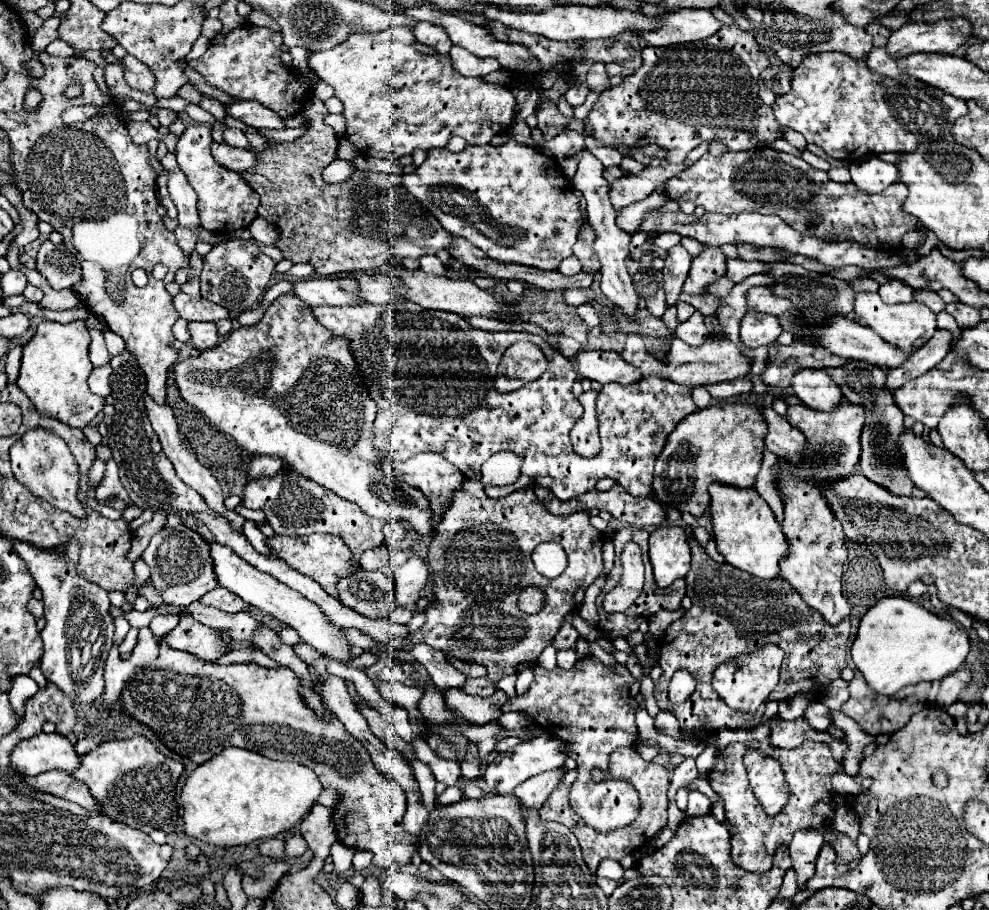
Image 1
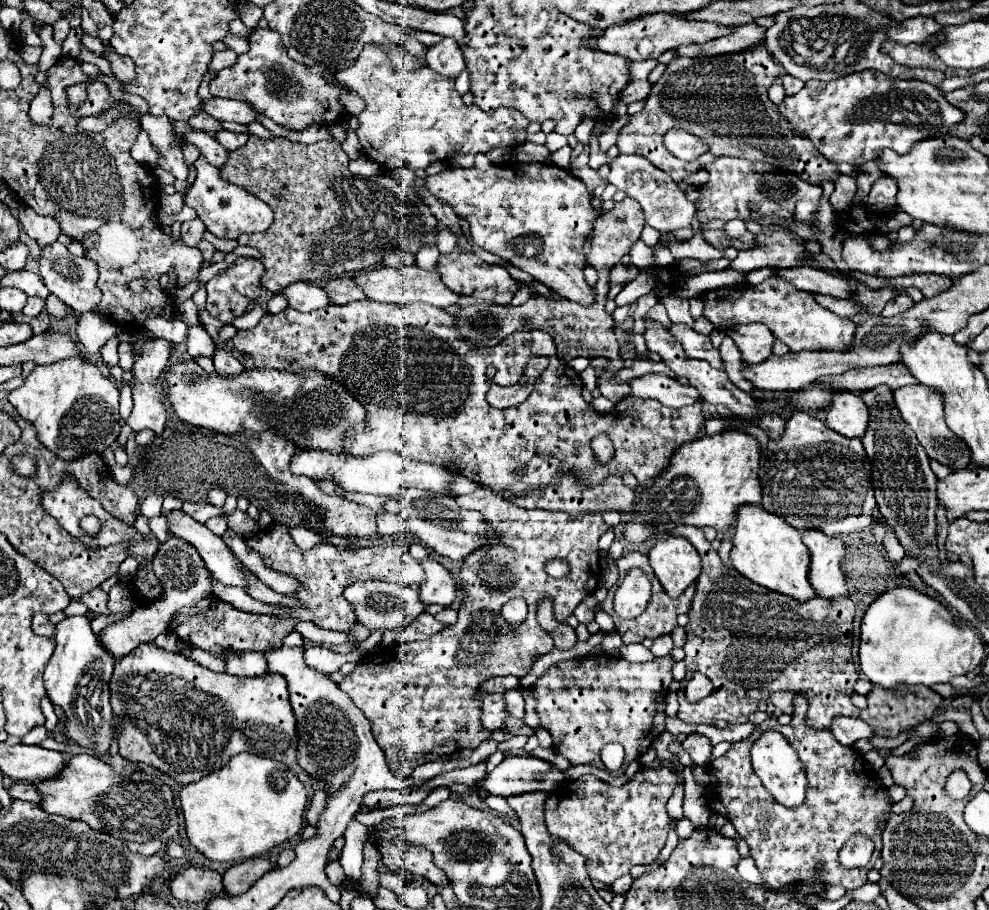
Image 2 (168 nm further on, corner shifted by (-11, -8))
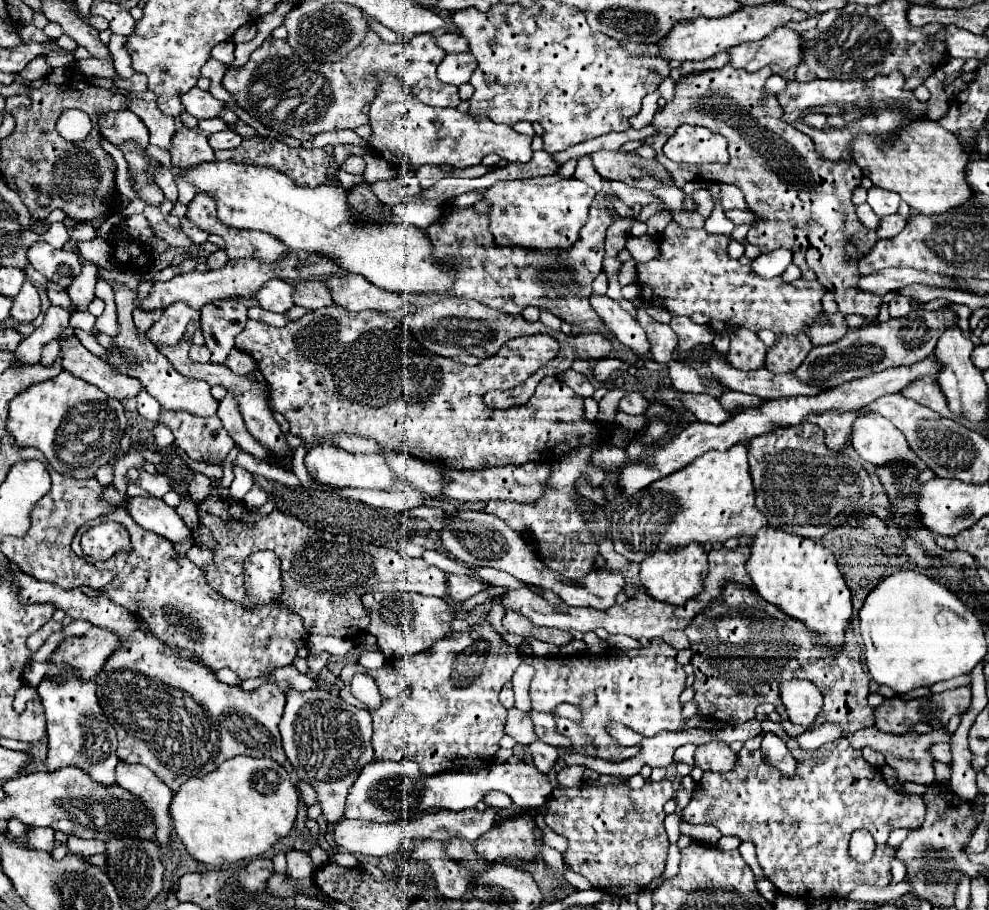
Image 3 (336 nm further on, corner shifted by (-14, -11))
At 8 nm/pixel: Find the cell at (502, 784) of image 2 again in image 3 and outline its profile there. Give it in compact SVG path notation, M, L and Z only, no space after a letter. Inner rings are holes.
M374 761L366 765L352 785L346 799L346 819L364 819L374 823L390 823L396 821L398 815L406 815L406 811L426 811L430 807L464 811L474 809L478 801L484 799L490 791L502 791L512 797L516 807L542 807L552 795L550 777L540 773L532 763L492 763L488 767L480 767L474 771L446 771L432 777L420 777L418 765L414 761Z

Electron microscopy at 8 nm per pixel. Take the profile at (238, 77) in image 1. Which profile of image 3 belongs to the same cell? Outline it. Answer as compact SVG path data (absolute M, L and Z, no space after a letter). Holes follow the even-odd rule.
M370 31L362 39L362 43L350 53L350 59L344 59L344 61L338 61L338 63L332 63L332 65L330 63L304 63L284 39L268 37L250 55L250 61L246 65L232 67L224 73L222 85L236 99L236 103L242 109L246 109L252 117L256 117L262 125L266 125L274 131L286 133L294 139L312 139L314 135L318 135L322 131L356 129L356 127L366 123L366 115L362 113L362 109L364 109L364 105L368 105L374 99L374 95L376 95L374 87L378 87L376 79L372 77L374 71L386 71L386 73L398 75L400 79L404 79L406 89L426 105L432 105L432 107L458 107L458 103L460 103L458 87L456 85L446 85L436 77L436 67L444 59L444 55L446 53L440 47L436 47L436 43L432 41L432 37L428 33L418 35L408 43L390 45L390 43L382 41L374 31Z

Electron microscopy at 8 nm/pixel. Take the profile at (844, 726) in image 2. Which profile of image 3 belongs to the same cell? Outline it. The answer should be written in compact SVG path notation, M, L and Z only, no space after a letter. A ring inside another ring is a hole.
M868 727L860 729L856 733L850 733L848 741L852 747L864 749L864 747L871 747L874 751L880 751L886 757L886 763L896 771L898 781L914 781L914 783L934 783L934 769L932 769L932 755L928 753L928 747L932 743L940 743L940 741L950 741L952 733L948 729L936 729L932 733L904 733L904 735L894 735L894 733L884 733L876 727Z

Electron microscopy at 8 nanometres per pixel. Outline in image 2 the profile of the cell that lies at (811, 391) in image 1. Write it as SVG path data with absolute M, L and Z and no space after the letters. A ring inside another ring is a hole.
M843 392L827 410L827 426L847 438L863 438L869 426L869 410L855 392Z

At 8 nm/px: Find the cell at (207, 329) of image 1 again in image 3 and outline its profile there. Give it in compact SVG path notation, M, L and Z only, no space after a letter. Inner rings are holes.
M192 345L190 347L190 359L198 363L208 363L210 361L210 351L206 345Z

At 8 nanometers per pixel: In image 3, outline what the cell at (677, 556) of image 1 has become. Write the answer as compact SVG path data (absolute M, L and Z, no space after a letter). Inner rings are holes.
M690 543L686 547L674 547L674 551L654 551L640 563L640 575L644 589L658 601L682 605L690 597L702 591L702 581L708 573L706 551L698 543Z

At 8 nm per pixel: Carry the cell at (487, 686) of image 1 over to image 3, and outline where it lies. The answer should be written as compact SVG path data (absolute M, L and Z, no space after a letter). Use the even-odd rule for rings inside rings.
M528 711L528 717L532 719L536 735L540 737L540 741L544 741L548 745L554 745L554 747L562 747L562 749L572 749L570 741L556 733L556 725L554 725L556 717L554 715L538 713L538 711Z

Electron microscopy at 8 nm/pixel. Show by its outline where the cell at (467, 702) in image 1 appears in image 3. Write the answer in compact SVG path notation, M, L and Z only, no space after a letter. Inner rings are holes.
M536 739L536 743L532 743L532 745L528 747L528 751L530 751L532 759L534 759L534 765L536 765L542 773L548 773L550 767L554 765L554 761L558 759L556 749L550 747L550 745L546 745L546 743L542 743L540 739Z

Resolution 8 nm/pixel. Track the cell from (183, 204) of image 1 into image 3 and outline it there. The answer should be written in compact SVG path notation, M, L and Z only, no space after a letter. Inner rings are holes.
M130 99L130 107L128 109L132 113L136 113L144 121L144 125L148 127L148 131L150 131L150 145L160 147L160 149L170 153L172 137L176 133L174 119L164 115L154 101L146 103L146 101L140 101L140 99Z

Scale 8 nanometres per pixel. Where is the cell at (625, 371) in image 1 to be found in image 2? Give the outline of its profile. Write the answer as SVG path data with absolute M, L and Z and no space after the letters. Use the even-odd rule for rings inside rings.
M663 372L645 374L641 378L631 380L631 394L637 398L659 400L663 406L669 408L683 408L701 400L699 392L695 392L691 384L681 384Z

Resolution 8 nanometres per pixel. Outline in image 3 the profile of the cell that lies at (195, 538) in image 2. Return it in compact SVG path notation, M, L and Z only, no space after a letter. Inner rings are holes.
M132 497L128 501L128 513L132 519L146 527L148 531L166 537L172 543L190 543L194 545L192 529L182 521L174 507L168 507L158 497Z

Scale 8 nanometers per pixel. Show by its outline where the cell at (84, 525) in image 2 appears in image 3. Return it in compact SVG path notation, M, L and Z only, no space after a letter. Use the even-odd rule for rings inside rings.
M108 521L86 529L82 535L82 549L84 555L96 561L106 561L120 549L130 551L130 537L122 525Z

